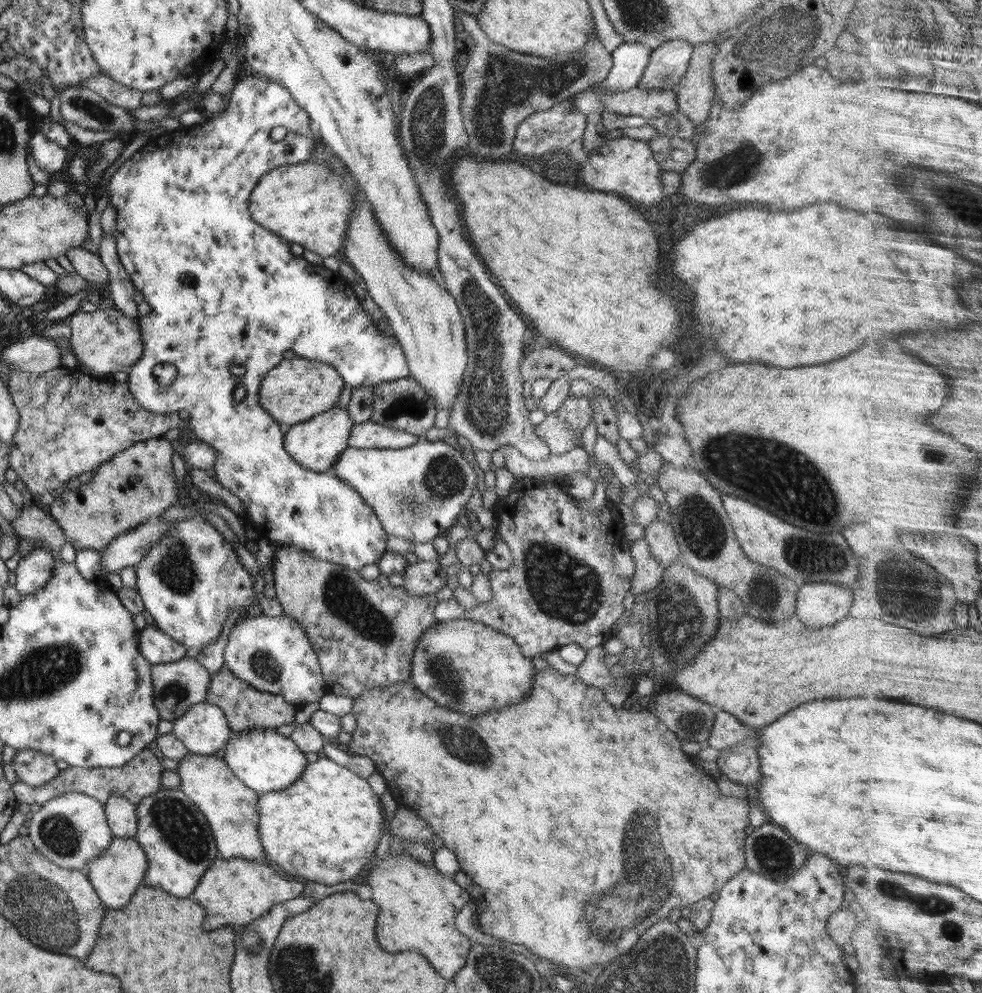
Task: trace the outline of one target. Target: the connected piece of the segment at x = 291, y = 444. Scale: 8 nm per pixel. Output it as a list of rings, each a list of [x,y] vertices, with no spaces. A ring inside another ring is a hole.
[[[334,405],[330,410],[312,416],[310,420],[290,425],[284,433],[286,452],[305,469],[314,472],[331,472],[333,464],[349,446],[348,439],[354,422],[347,410]]]

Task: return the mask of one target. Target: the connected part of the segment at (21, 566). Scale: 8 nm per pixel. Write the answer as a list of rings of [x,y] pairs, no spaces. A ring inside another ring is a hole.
[[[33,550],[32,554],[27,554],[16,563],[15,585],[16,589],[23,595],[37,592],[44,588],[46,581],[52,576],[52,569],[56,566],[56,560],[61,558],[54,552],[46,550]]]

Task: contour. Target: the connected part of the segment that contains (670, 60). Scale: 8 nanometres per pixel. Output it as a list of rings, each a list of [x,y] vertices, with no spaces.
[[[686,41],[664,42],[660,48],[651,52],[638,87],[649,91],[676,89],[686,76],[693,48]]]

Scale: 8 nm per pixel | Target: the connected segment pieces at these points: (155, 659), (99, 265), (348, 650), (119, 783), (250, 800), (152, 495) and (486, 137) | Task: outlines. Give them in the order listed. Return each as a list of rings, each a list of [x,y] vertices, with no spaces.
[[[146,625],[139,632],[139,649],[146,661],[154,664],[166,664],[186,658],[188,648],[164,634],[157,627]]]
[[[84,247],[71,248],[66,251],[65,256],[82,278],[104,287],[109,286],[109,272],[97,252],[90,252]]]
[[[276,546],[274,557],[274,600],[281,604],[284,615],[299,622],[306,631],[317,654],[328,692],[355,699],[361,692],[371,688],[410,681],[412,656],[417,642],[422,633],[437,621],[434,614],[438,603],[435,594],[410,595],[403,587],[392,586],[389,577],[382,573],[368,581],[357,570],[350,572],[290,546]]]
[[[144,748],[130,762],[127,762],[121,767],[68,767],[65,770],[61,770],[52,780],[49,780],[49,783],[33,787],[18,780],[13,782],[11,787],[18,804],[44,805],[48,803],[48,800],[52,800],[52,798],[56,798],[56,796],[65,792],[79,792],[92,796],[92,798],[98,800],[102,805],[108,802],[108,798],[110,798],[109,796],[112,793],[118,793],[120,796],[123,796],[122,798],[126,798],[130,804],[136,806],[146,798],[145,796],[164,789],[164,786],[160,783],[160,777],[164,772],[164,768],[160,765],[159,759],[150,749]]]
[[[188,753],[188,756],[178,761],[175,772],[181,780],[180,785],[175,789],[189,796],[206,817],[208,824],[211,826],[219,856],[224,859],[243,858],[249,861],[261,861],[265,856],[265,850],[260,842],[259,828],[257,827],[257,796],[259,793],[248,788],[240,779],[236,778],[236,775],[227,767],[225,760],[215,754],[195,755]]]
[[[164,436],[133,444],[99,466],[90,481],[82,483],[76,492],[64,491],[58,495],[48,507],[50,514],[60,525],[66,541],[75,549],[92,548],[100,553],[104,552],[104,547],[112,543],[112,540],[163,514],[169,506],[177,502],[178,489],[182,483],[174,476],[170,444]]]
[[[456,8],[454,10],[455,16],[462,20],[461,29],[466,30],[473,38],[469,54],[460,66],[462,84],[460,111],[462,111],[464,128],[469,136],[468,148],[470,148],[470,154],[476,156],[478,160],[500,160],[500,158],[508,156],[513,150],[518,124],[526,117],[538,112],[538,110],[550,110],[564,99],[574,97],[578,92],[602,83],[612,70],[612,56],[602,47],[597,34],[586,41],[586,46],[584,46],[582,52],[576,52],[576,54],[560,53],[552,56],[552,58],[544,59],[513,52],[500,46],[500,44],[494,43],[485,35],[474,16]]]

